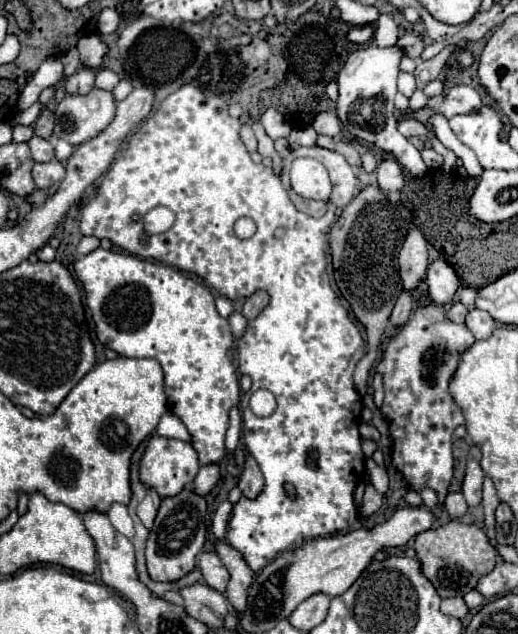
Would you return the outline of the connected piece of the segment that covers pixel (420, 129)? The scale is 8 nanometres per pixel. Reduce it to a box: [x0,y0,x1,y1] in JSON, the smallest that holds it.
[398,119,428,139]

